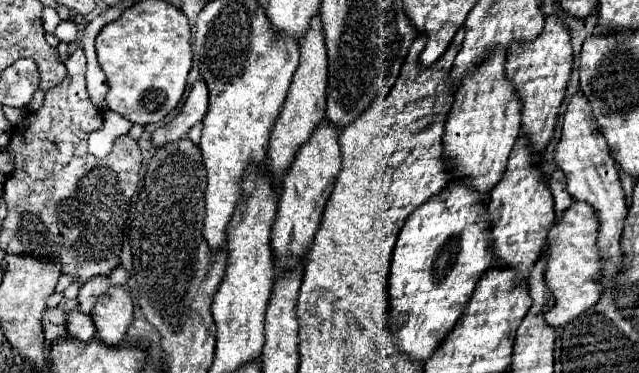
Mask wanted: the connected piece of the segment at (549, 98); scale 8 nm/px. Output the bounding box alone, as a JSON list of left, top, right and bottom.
[505,16,573,152]

